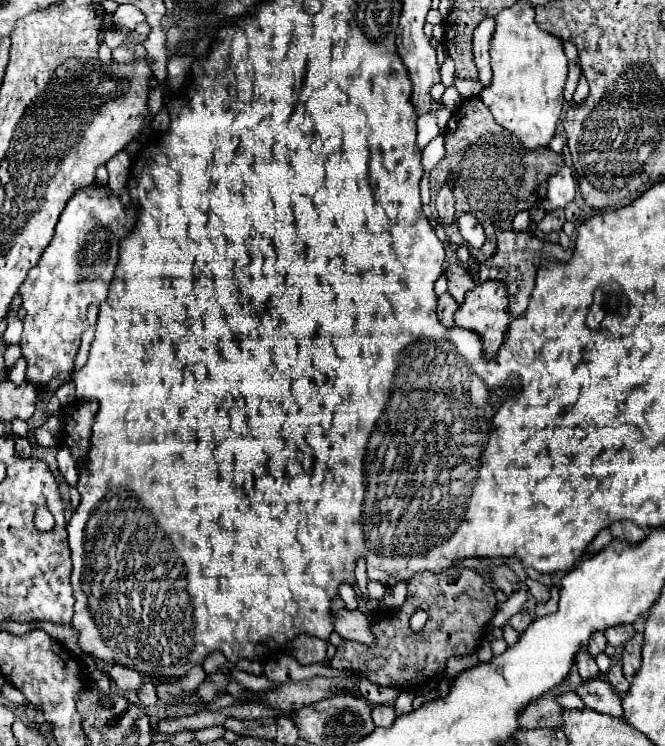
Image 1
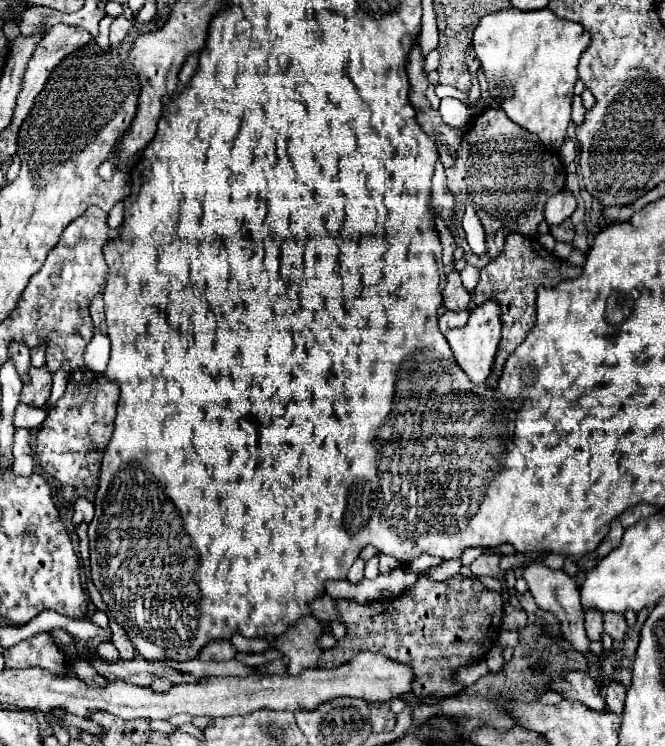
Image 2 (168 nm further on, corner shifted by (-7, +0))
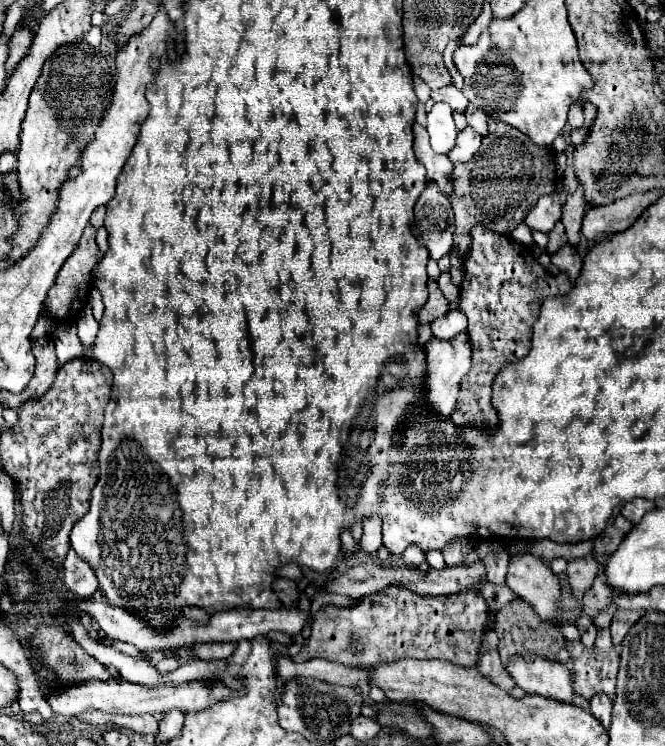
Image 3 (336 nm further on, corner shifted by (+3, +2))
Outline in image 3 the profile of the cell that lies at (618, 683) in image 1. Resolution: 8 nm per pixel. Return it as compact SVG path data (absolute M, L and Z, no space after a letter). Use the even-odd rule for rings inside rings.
M599 693L599 695L595 695L595 697L589 701L589 705L591 705L591 715L597 717L597 721L601 721L601 725L603 725L605 729L609 729L609 725L611 725L613 699L611 699L609 695Z

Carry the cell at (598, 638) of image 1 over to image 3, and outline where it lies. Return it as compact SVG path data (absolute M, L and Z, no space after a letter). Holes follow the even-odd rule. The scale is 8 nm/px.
M587 555L587 557L581 557L581 559L573 559L569 561L569 567L567 567L567 577L569 577L569 583L573 587L573 593L581 599L585 589L589 589L589 585L593 583L597 575L597 561Z

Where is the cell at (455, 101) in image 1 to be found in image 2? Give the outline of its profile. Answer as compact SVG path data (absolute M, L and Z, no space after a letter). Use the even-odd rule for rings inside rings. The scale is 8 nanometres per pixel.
M445 97L441 99L441 105L439 105L439 113L443 117L443 121L451 127L463 127L467 125L467 121L471 119L473 111L469 105L465 105L463 101L459 99L453 99L453 97Z

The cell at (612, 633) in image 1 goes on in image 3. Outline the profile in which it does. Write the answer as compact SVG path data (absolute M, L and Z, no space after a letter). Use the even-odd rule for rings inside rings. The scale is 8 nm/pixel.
M595 577L593 579L593 585L585 591L585 597L583 597L583 611L589 615L589 617L595 617L601 609L609 607L609 585L601 579L601 577Z

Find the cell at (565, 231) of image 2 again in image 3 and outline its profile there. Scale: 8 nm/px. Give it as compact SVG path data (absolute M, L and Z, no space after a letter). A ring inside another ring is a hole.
M559 221L557 225L555 225L555 229L549 233L549 245L547 245L547 253L549 255L553 255L555 251L559 251L563 245L567 243L567 235L565 235L565 227L563 227L563 223Z

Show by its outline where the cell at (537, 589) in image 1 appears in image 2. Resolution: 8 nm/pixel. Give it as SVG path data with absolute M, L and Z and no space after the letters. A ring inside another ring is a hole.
M539 563L527 565L525 571L523 571L523 579L527 581L531 595L535 597L535 603L537 603L543 611L551 611L551 613L561 621L561 631L563 631L565 639L571 641L571 645L573 645L579 653L583 653L589 661L593 661L591 651L589 651L591 641L587 639L585 627L583 627L583 609L581 609L579 589L577 589L575 579L569 577L569 575L565 575L561 569L549 569L549 567L539 565Z

